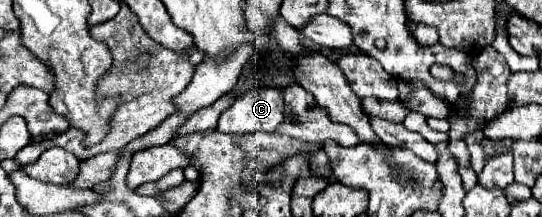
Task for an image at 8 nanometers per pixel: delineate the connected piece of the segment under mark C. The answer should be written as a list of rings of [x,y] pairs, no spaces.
[[[255,86],[235,100],[219,118],[219,132],[253,134],[257,130],[275,132],[283,122],[281,86]]]

